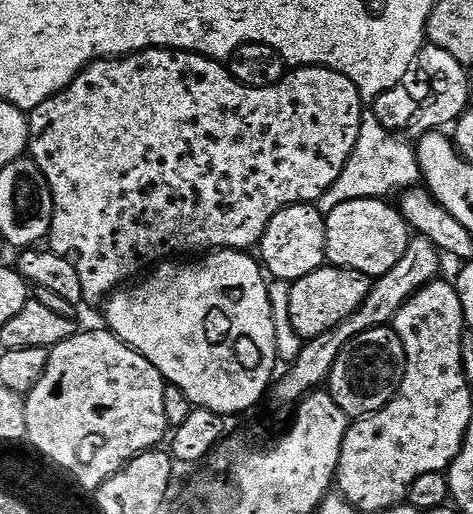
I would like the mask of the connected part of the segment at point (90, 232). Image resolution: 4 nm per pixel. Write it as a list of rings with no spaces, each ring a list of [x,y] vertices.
[[[150,47],[135,55],[97,59],[86,66],[60,94],[44,101],[28,115],[28,155],[44,173],[54,198],[52,225],[48,236],[49,250],[67,259],[76,269],[80,277],[82,297],[87,304],[101,304],[123,285],[137,280],[147,269],[175,257],[190,257],[195,253],[213,253],[223,249],[249,252],[261,244],[272,217],[276,217],[280,209],[297,203],[317,204],[318,198],[332,186],[336,177],[340,177],[344,165],[355,154],[357,147],[354,146],[362,135],[362,103],[364,96],[358,92],[356,85],[352,85],[348,77],[327,67],[294,67],[276,85],[249,87],[232,77],[229,66],[191,51]]]

